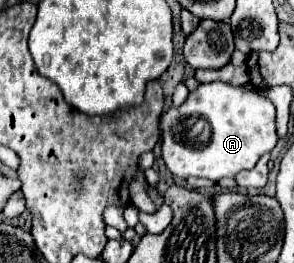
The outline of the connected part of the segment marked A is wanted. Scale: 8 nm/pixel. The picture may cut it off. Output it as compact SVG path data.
M225 82L201 84L179 108L169 108L161 116L163 160L179 176L201 176L219 182L241 170L251 170L255 162L277 144L275 106L257 90L245 92L241 86Z

